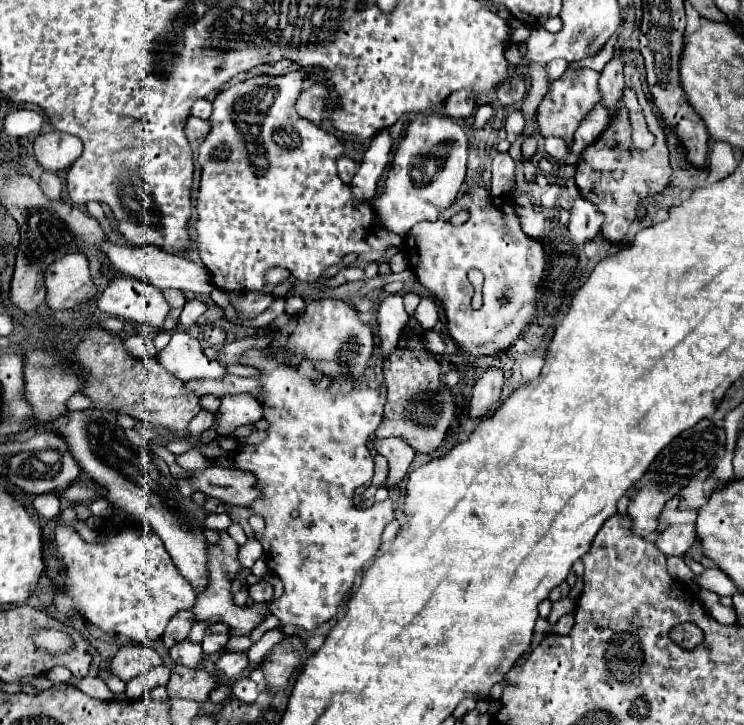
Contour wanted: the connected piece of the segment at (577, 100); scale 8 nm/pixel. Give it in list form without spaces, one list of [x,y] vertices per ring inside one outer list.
[[[568,68],[558,80],[554,80],[552,84],[550,84],[550,90],[548,90],[548,94],[544,96],[544,100],[542,100],[542,104],[538,106],[538,122],[544,118],[544,130],[540,130],[542,132],[542,136],[544,136],[544,140],[546,140],[546,148],[548,148],[548,154],[552,154],[552,156],[562,156],[562,152],[566,154],[566,150],[570,148],[570,144],[564,148],[564,150],[560,150],[558,154],[556,154],[556,136],[560,134],[560,132],[574,132],[576,128],[578,128],[578,124],[580,124],[580,118],[584,118],[594,106],[596,106],[596,102],[600,100],[600,94],[598,94],[598,72],[594,72],[594,70],[590,70],[590,68],[578,68],[578,70],[572,70],[572,68]]]

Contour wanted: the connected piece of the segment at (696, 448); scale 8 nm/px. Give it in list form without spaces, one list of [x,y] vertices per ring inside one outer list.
[[[700,420],[690,430],[684,430],[678,438],[674,438],[660,454],[654,458],[650,468],[646,470],[644,478],[640,478],[628,492],[630,504],[628,504],[628,516],[634,526],[634,534],[646,538],[650,532],[658,530],[658,518],[668,500],[672,500],[684,486],[688,486],[692,480],[706,480],[718,462],[724,458],[724,444],[726,436],[724,430],[718,428],[710,420]]]

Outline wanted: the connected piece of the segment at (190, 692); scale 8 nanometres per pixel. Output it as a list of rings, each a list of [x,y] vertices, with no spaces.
[[[174,666],[166,692],[170,698],[188,698],[202,704],[210,698],[214,688],[218,688],[218,684],[212,672],[204,668],[190,670],[186,666]]]

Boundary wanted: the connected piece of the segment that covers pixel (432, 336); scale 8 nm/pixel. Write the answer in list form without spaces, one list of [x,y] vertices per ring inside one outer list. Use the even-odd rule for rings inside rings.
[[[428,332],[426,334],[426,348],[430,352],[434,352],[434,354],[444,354],[446,352],[446,344],[440,338],[440,334],[436,334],[436,332]]]

